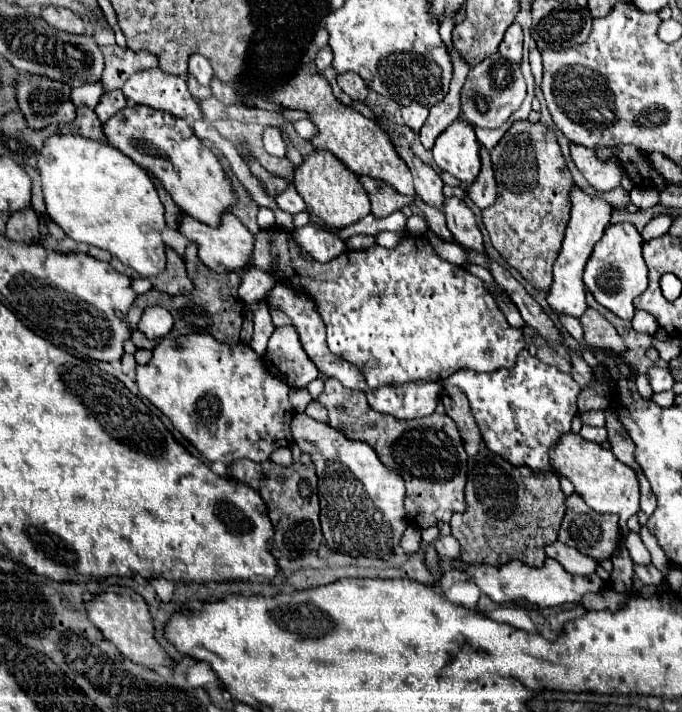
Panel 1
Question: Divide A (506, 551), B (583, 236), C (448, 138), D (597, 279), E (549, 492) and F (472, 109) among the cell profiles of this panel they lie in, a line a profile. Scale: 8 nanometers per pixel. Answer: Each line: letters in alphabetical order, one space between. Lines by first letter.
A E
B
C
D
F

